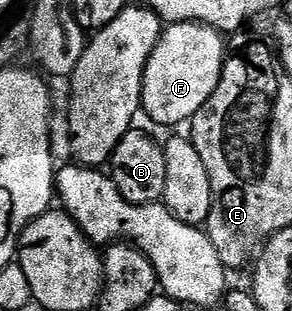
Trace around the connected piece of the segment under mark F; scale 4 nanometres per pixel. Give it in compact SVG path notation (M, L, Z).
M168 24L146 62L140 99L143 115L156 124L191 121L218 86L226 59L224 40L221 33L205 24Z

